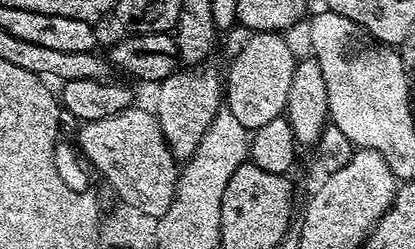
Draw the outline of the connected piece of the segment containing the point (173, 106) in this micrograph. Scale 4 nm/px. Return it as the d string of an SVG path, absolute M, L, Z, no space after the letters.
M202 66L193 70L184 70L188 72L173 71L171 74L163 77L159 81L160 89L156 92L156 108L154 115L160 121L160 129L166 138L170 150L177 161L185 162L191 158L199 143L202 142L208 127L211 126L212 119L216 116L222 107L222 72L212 66Z

